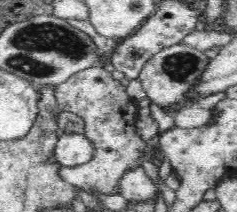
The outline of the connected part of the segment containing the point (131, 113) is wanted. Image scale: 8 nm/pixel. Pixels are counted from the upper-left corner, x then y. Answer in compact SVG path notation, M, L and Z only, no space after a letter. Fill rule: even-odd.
M102 65L88 67L72 73L66 81L53 86L54 95L60 110L76 112L85 123L85 134L94 143L93 156L78 166L65 166L57 169L58 175L74 187L87 193L117 193L117 179L130 166L148 159L150 142L136 135L134 122L138 117L137 102L126 92L120 81L116 81L111 70Z

